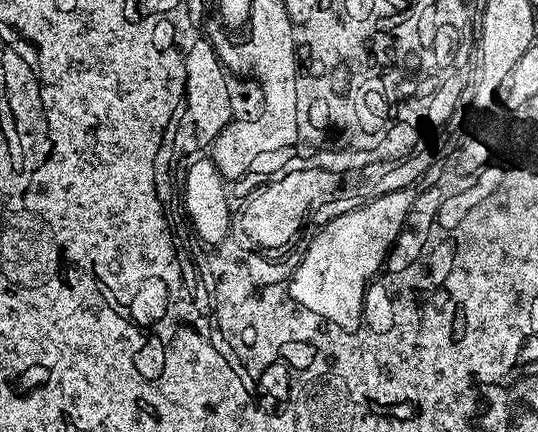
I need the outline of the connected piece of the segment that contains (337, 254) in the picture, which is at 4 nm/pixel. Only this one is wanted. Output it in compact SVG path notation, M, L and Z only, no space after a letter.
M396 192L396 196L376 200L376 204L372 204L372 208L364 208L364 212L336 220L336 224L327 228L328 232L312 244L312 252L308 252L304 268L296 272L296 280L292 280L296 299L308 304L308 308L316 308L316 312L324 312L324 316L332 316L332 320L340 320L340 324L356 324L364 280L372 276L372 268L380 264L384 248L392 244L392 236L396 236L396 228L400 228L400 220L404 220L408 204L412 204L412 192Z

